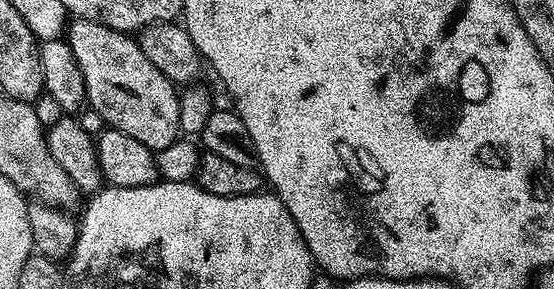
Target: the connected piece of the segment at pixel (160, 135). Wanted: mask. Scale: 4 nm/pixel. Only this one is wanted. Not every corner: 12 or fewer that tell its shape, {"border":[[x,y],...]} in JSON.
{"border":[[73,17],[87,105],[153,152],[181,137],[177,87],[135,37]]}

